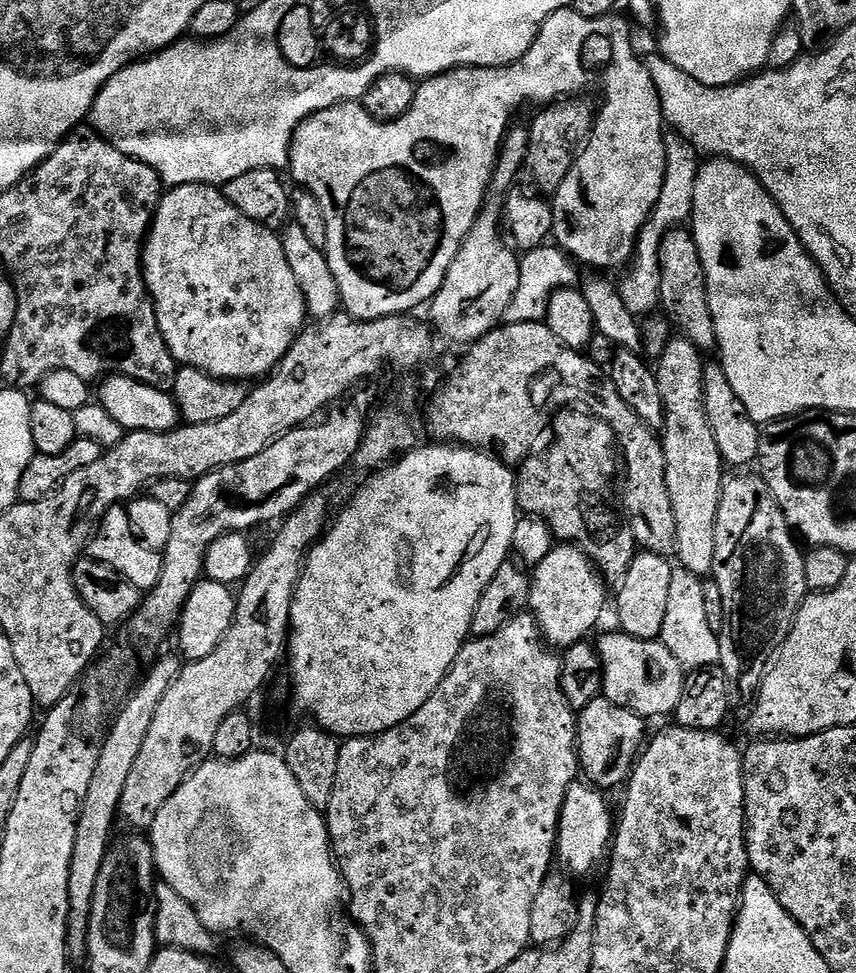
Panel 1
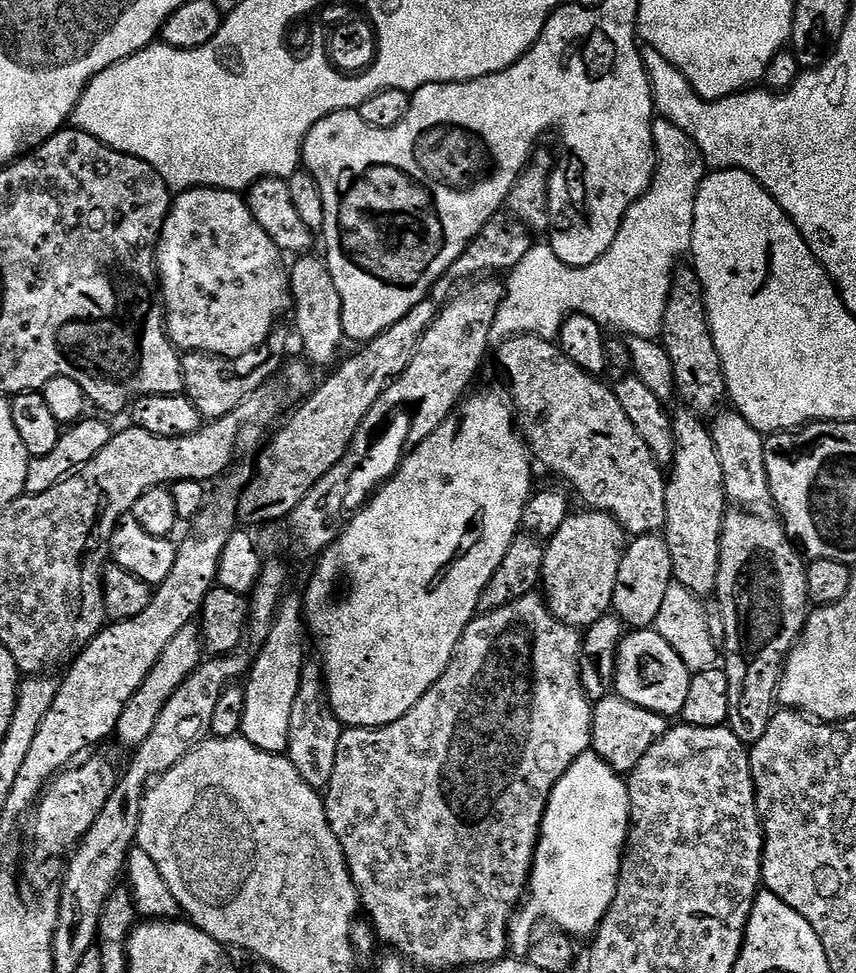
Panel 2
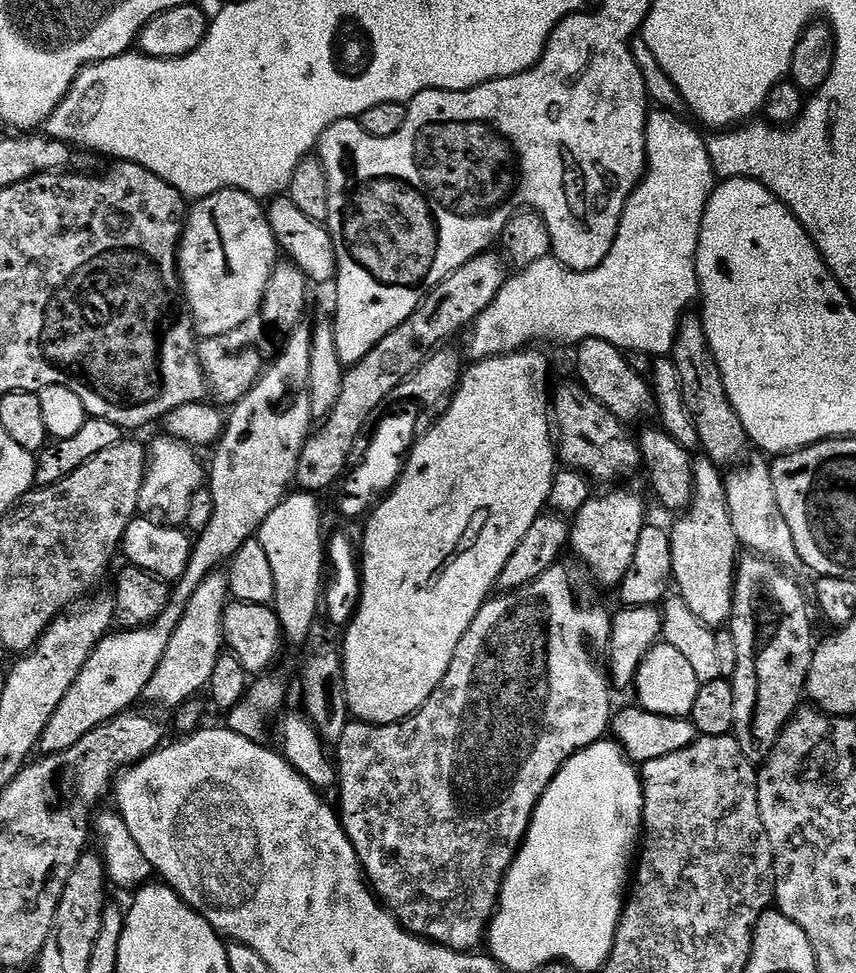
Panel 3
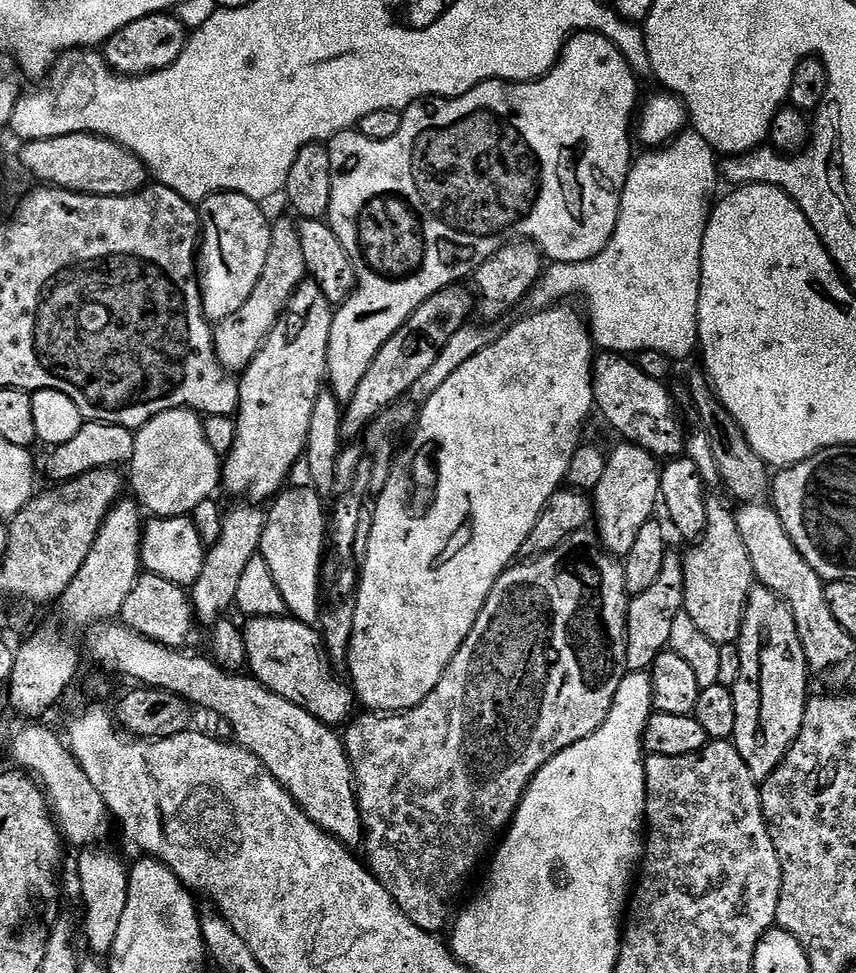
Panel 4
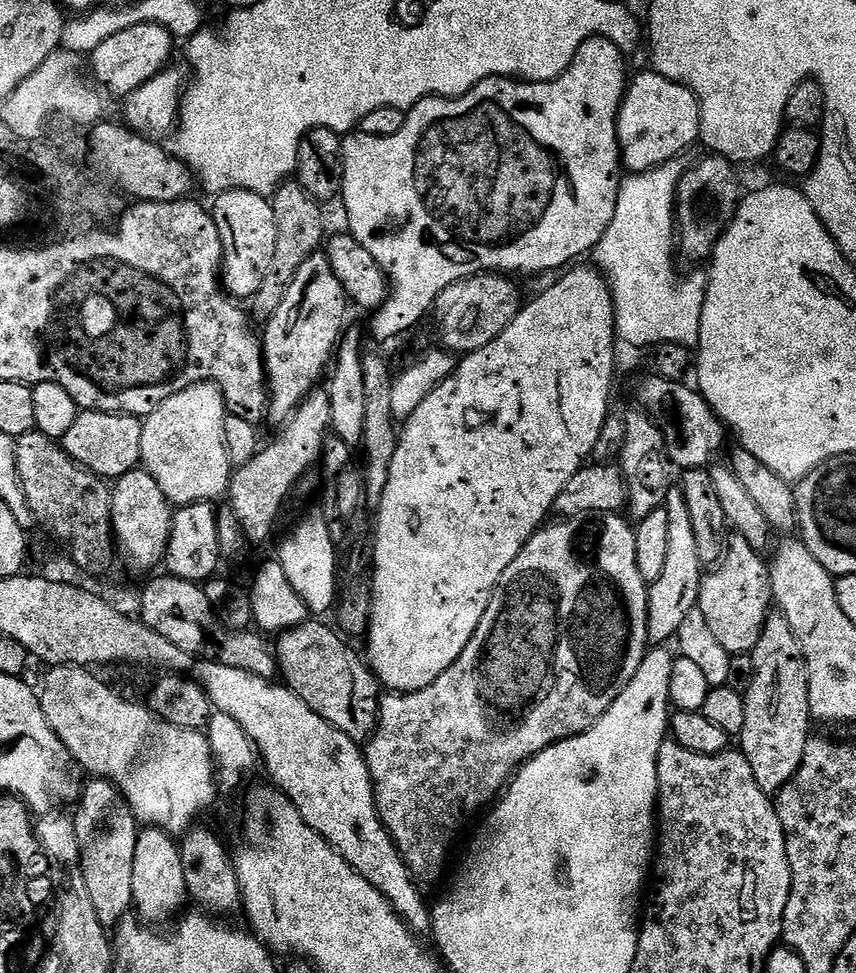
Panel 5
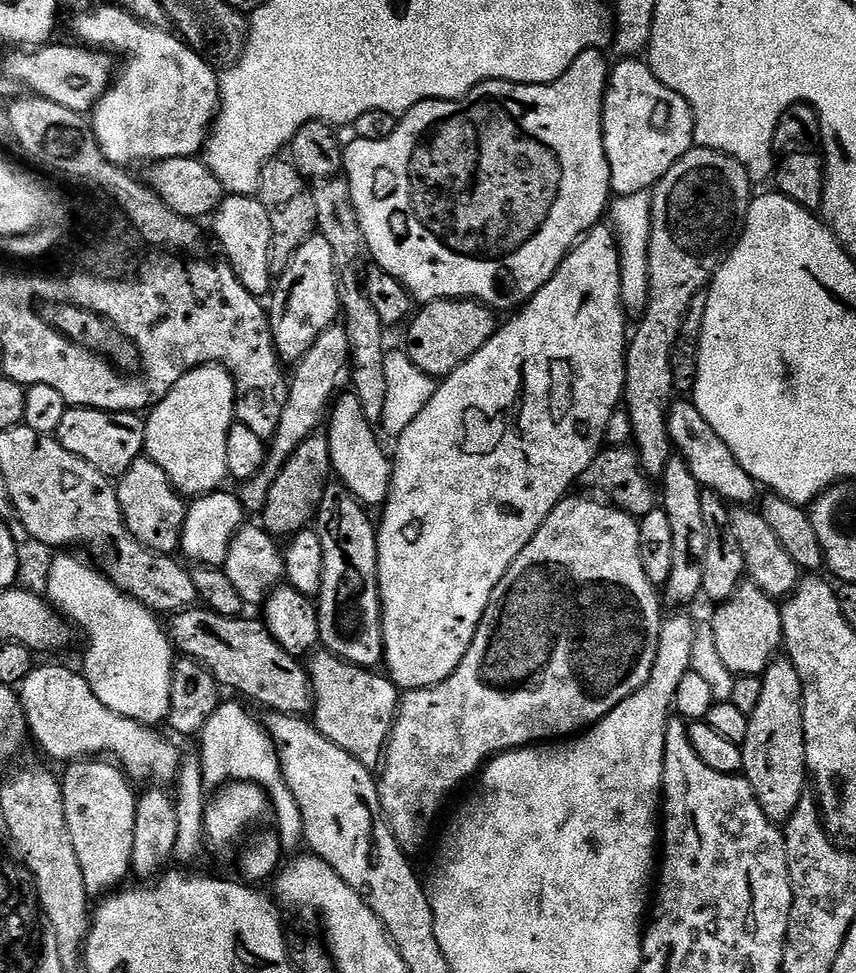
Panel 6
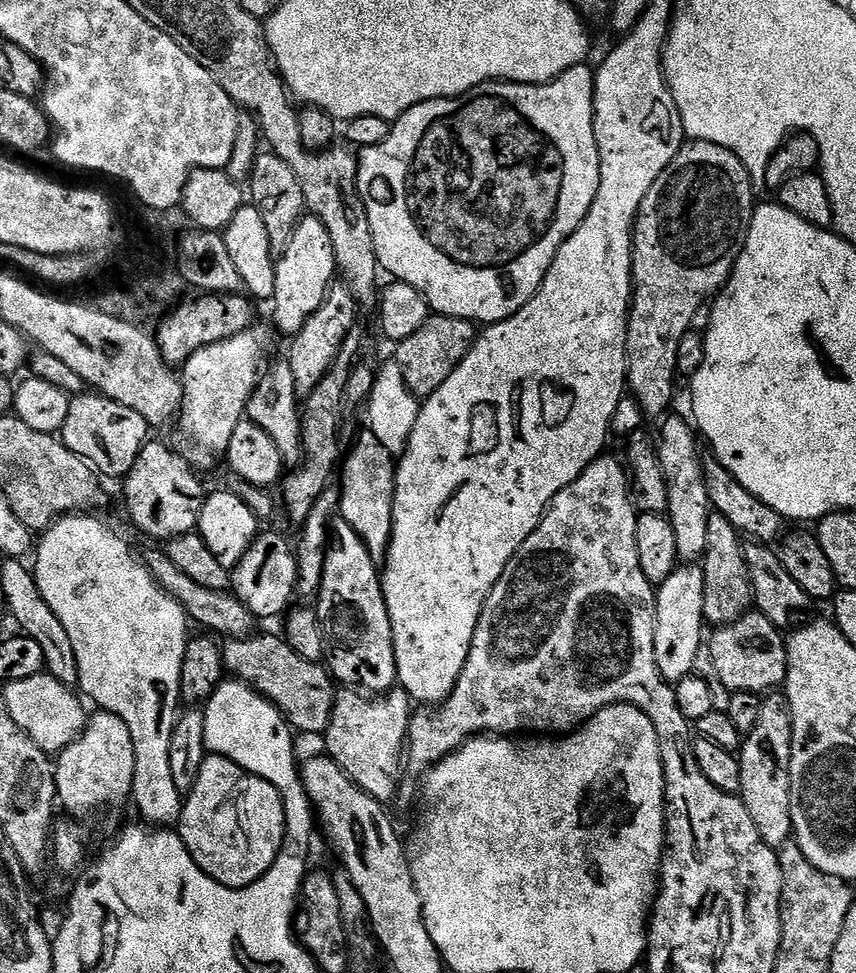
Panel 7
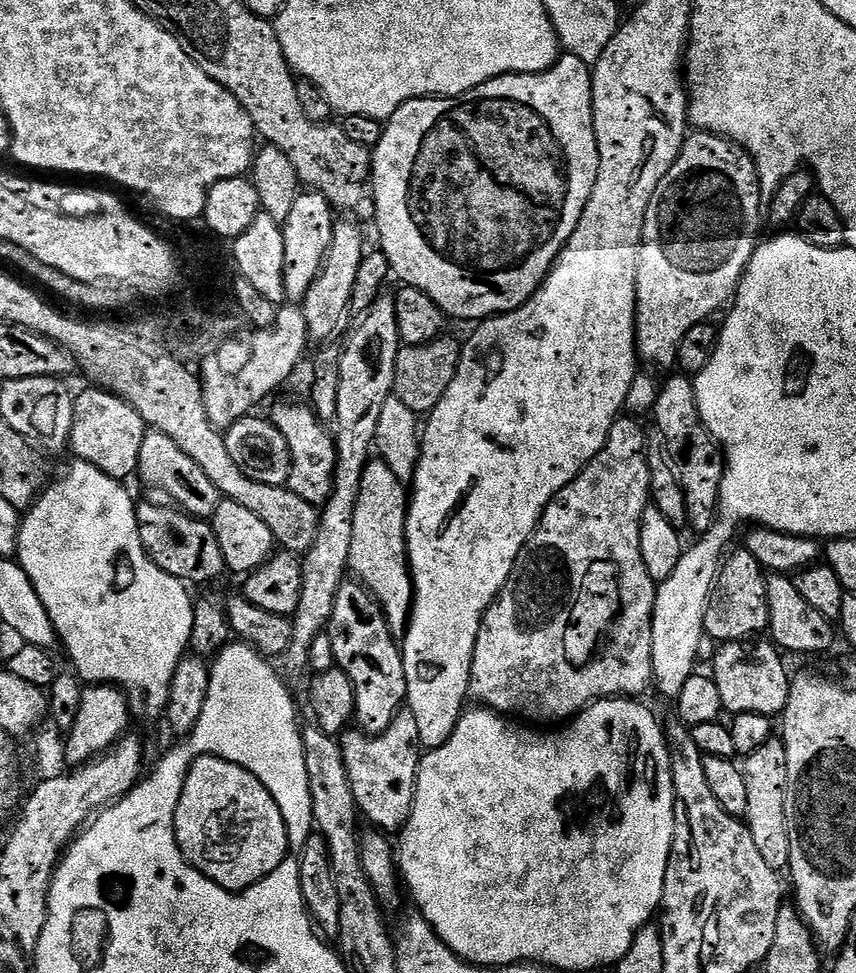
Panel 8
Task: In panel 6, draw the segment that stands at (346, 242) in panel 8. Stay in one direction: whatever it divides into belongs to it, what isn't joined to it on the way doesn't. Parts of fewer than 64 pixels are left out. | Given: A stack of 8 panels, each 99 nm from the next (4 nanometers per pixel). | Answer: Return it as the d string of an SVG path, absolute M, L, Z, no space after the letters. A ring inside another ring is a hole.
M337 322L328 327L322 334L318 334L318 342L306 350L306 354L301 360L295 361L293 372L290 372L290 383L288 386L288 397L286 406L282 410L282 418L278 418L278 426L275 434L270 437L270 443L266 448L264 464L260 468L257 476L250 477L243 481L238 495L240 503L245 509L260 510L267 502L267 495L270 493L271 484L287 460L298 450L302 442L306 442L317 433L319 426L325 421L326 415L330 410L330 403L337 395L336 383L340 380L340 375L345 375L350 361L350 338L346 336L343 323ZM336 392L336 393L335 393ZM333 395L333 396L332 396Z

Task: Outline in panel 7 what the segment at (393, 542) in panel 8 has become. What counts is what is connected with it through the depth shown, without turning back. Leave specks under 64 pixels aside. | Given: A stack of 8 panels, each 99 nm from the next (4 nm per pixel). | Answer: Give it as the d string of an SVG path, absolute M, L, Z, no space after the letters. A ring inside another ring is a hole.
M361 431L362 434L352 444L352 449L347 449L346 455L342 460L342 471L339 473L338 487L340 489L340 506L338 516L345 519L346 522L357 532L358 538L362 538L362 542L366 546L366 550L370 550L373 561L380 562L388 555L388 543L392 541L392 519L394 518L394 490L396 489L396 465L397 461L390 454L390 450L386 450L386 446L382 446L382 442L378 442L378 438L374 438L374 434L370 431Z

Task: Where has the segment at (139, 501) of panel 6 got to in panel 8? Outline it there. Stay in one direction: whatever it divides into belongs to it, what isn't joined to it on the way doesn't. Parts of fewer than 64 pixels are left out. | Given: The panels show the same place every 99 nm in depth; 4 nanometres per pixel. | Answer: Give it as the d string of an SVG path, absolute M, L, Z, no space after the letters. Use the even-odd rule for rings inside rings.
M155 430L145 431L142 438L138 476L146 483L153 484L153 489L167 494L173 504L183 508L191 516L212 517L222 499L216 484L206 478L202 466L198 466L198 462L194 462L194 458L190 458L190 454L186 454L186 450L182 450L182 446L174 442L174 438L166 438L166 434Z

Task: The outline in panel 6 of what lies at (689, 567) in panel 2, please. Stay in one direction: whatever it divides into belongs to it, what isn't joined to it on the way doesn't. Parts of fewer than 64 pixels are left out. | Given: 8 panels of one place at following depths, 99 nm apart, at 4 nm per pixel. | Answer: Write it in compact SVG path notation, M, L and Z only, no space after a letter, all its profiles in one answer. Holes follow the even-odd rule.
M741 582L732 589L720 606L710 621L714 646L718 646L719 657L722 662L726 662L733 674L760 676L774 654L779 653L782 648L784 631L780 617L781 605L773 597L767 596L756 584Z

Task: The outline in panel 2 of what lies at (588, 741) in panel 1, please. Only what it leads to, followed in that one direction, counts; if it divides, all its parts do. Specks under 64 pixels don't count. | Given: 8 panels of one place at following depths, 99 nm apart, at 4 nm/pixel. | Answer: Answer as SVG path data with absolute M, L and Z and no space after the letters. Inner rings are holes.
M615 694L595 701L592 710L592 747L602 762L606 762L614 771L630 774L646 758L646 750L650 750L670 730L669 717L642 710L642 706L634 706L626 702L626 698Z

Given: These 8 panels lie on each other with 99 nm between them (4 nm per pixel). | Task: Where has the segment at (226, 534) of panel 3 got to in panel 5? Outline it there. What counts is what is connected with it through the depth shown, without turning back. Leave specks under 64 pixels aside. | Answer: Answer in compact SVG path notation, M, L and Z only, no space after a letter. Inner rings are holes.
M317 254L306 258L302 266L298 266L298 274L286 286L286 294L282 302L278 302L278 310L263 325L262 331L262 365L268 386L267 419L287 421L303 400L317 387L319 380L325 375L330 361L342 339L340 331L344 328L345 294L339 282L332 274L332 267L328 264L328 257Z

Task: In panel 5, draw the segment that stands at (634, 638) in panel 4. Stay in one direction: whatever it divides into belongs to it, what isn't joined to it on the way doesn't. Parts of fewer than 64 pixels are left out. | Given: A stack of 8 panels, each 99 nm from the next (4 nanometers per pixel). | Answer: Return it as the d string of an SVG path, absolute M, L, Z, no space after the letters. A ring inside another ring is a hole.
M679 490L669 491L663 508L668 515L668 541L666 542L666 564L662 574L648 590L648 639L654 645L664 644L675 637L678 626L697 607L702 579L702 565L698 558L698 544L694 542L690 510L686 510L686 498Z

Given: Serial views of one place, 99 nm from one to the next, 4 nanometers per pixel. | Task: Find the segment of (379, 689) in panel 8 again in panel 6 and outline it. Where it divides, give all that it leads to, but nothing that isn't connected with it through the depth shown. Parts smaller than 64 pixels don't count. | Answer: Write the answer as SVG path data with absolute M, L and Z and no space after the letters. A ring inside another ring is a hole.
M330 482L318 506L314 530L322 546L322 576L316 613L320 619L320 642L336 656L360 668L381 667L384 659L384 617L380 610L380 579L378 578L377 527L366 514L367 509L339 482Z

